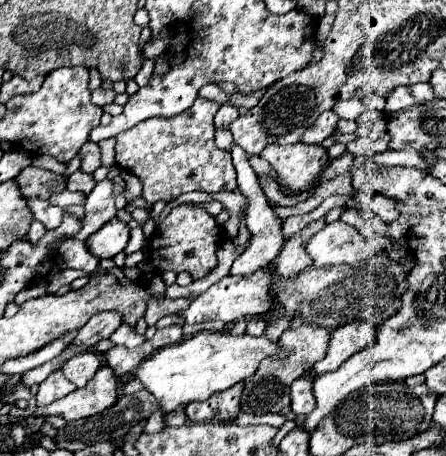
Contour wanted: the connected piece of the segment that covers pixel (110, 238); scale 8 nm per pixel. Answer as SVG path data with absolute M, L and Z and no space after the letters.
M109 220L99 232L87 238L87 248L97 258L113 258L129 242L129 226L121 220Z

